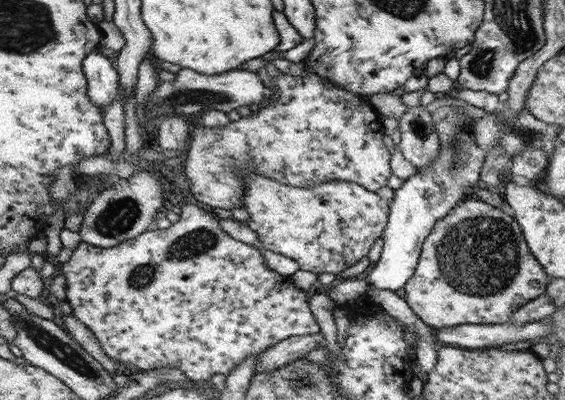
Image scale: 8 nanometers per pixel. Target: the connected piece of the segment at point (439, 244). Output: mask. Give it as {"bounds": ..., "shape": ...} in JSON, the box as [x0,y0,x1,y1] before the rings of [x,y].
{"bounds":[404,198,549,329],"shape":[[[473,198],[460,204],[459,207],[454,208],[450,215],[444,219],[440,219],[435,223],[435,228],[431,234],[427,236],[426,242],[423,243],[423,252],[419,255],[418,266],[415,268],[415,274],[411,276],[411,280],[404,286],[405,301],[408,306],[414,311],[419,319],[434,329],[448,328],[458,326],[459,324],[502,324],[508,323],[511,316],[528,304],[532,299],[540,297],[540,294],[544,294],[546,290],[546,284],[548,284],[549,276],[544,270],[543,264],[540,264],[539,259],[528,252],[526,246],[526,237],[522,236],[520,232],[519,221],[514,218],[513,215],[504,213],[502,209],[495,208],[494,205],[479,201],[478,198]]]}

